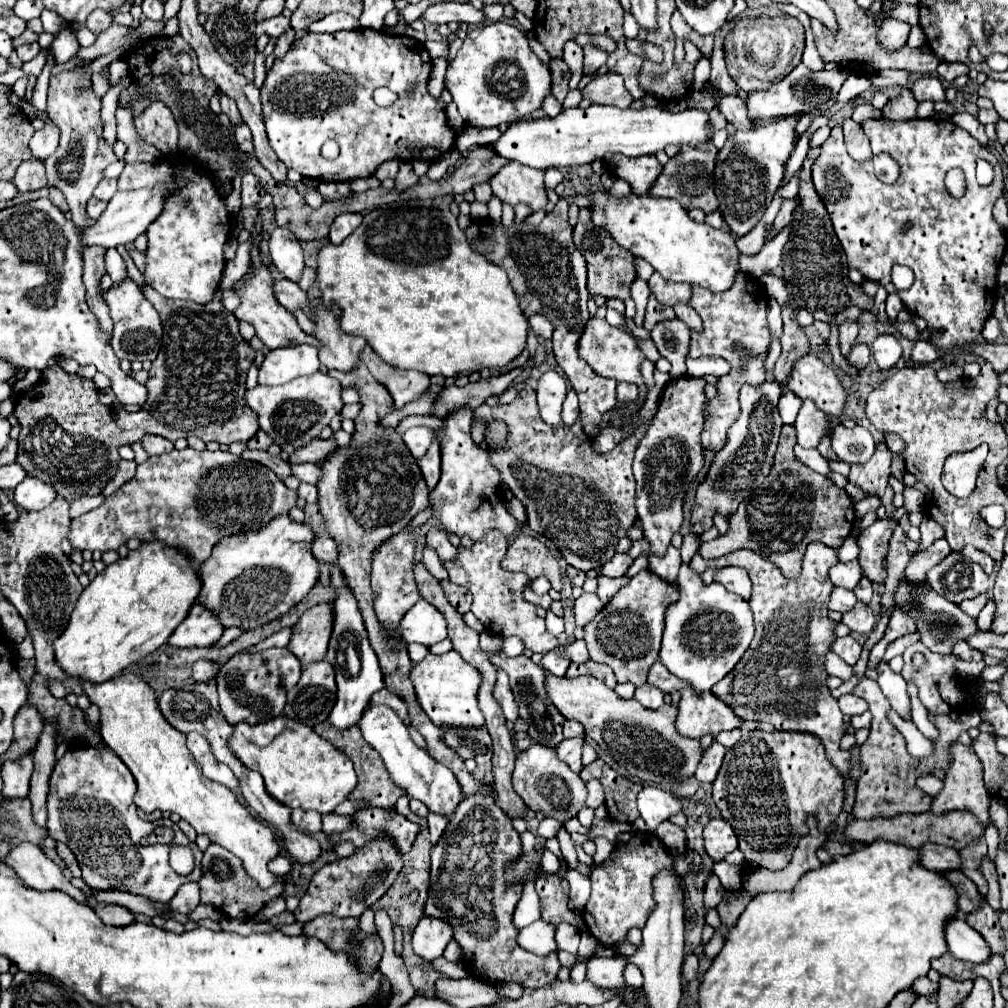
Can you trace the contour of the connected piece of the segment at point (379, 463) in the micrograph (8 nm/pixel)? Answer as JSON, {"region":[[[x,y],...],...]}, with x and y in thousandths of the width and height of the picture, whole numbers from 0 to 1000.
{"region":[[[356,359],[354,365],[346,371],[330,369],[330,375],[334,375],[340,385],[352,385],[356,389],[358,409],[352,415],[352,431],[350,431],[346,444],[334,446],[318,460],[320,472],[314,480],[316,508],[322,516],[326,532],[330,532],[330,536],[334,536],[334,544],[336,544],[334,562],[342,567],[344,579],[350,585],[350,589],[358,601],[362,623],[366,627],[366,637],[376,653],[376,659],[378,659],[382,683],[386,683],[390,688],[394,688],[398,694],[402,694],[402,698],[406,702],[408,720],[416,728],[420,728],[420,732],[424,734],[424,746],[428,748],[430,754],[441,758],[453,770],[453,774],[459,782],[459,788],[463,790],[463,788],[477,784],[477,778],[471,776],[469,770],[461,764],[459,754],[445,740],[438,738],[438,724],[426,714],[426,710],[422,710],[422,706],[418,706],[418,700],[414,698],[414,692],[410,687],[410,679],[404,673],[404,669],[410,661],[410,657],[406,655],[406,649],[404,649],[404,641],[400,635],[388,637],[386,631],[382,633],[382,625],[378,623],[374,609],[370,607],[370,585],[366,581],[368,550],[372,548],[372,544],[380,536],[384,536],[392,528],[406,522],[406,518],[426,502],[426,494],[424,494],[426,486],[422,482],[422,476],[418,472],[418,466],[416,466],[412,454],[402,444],[398,433],[394,433],[392,427],[380,427],[374,423],[374,419],[390,407],[390,397],[388,397],[386,389],[366,371],[366,367],[362,365],[360,359]]]}

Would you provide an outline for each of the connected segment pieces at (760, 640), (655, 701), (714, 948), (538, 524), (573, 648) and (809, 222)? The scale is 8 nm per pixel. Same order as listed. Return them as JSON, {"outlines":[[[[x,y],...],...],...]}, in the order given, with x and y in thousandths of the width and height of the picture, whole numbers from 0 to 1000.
{"outlines":[[[[803,540],[797,554],[797,567],[791,577],[785,577],[773,569],[773,563],[753,552],[747,546],[725,548],[723,552],[715,552],[711,556],[699,556],[693,548],[686,556],[686,563],[691,569],[697,569],[703,562],[735,562],[741,565],[747,577],[747,589],[743,601],[749,611],[749,633],[741,643],[735,659],[711,679],[705,687],[735,714],[751,714],[763,716],[769,724],[785,724],[785,726],[805,726],[814,732],[820,752],[840,768],[842,764],[842,746],[832,742],[832,734],[838,728],[836,724],[836,708],[830,696],[809,696],[811,692],[822,692],[824,685],[820,683],[820,665],[818,651],[824,647],[822,639],[826,639],[830,617],[820,611],[820,597],[826,585],[826,579],[820,571],[820,565],[828,562],[830,546],[818,540]]],[[[638,679],[630,685],[630,694],[634,698],[638,698],[640,702],[646,702],[646,704],[652,704],[658,700],[658,687],[650,681],[644,681],[644,679]]],[[[709,925],[707,931],[699,937],[699,946],[701,946],[703,950],[707,950],[707,948],[717,940],[717,937],[719,937],[719,929],[717,929],[715,925]]],[[[521,383],[513,395],[507,401],[501,403],[483,403],[477,401],[471,407],[471,415],[475,417],[489,417],[497,415],[505,423],[505,433],[503,433],[503,442],[499,446],[487,448],[487,460],[497,468],[499,478],[507,484],[507,488],[517,496],[517,500],[523,504],[523,520],[531,528],[543,532],[553,546],[559,550],[561,558],[584,567],[596,563],[604,554],[610,552],[610,542],[616,534],[622,532],[624,524],[632,516],[632,506],[630,506],[630,474],[626,468],[628,460],[628,450],[634,440],[634,437],[640,433],[644,423],[628,423],[628,429],[618,435],[606,448],[590,448],[588,437],[580,431],[576,415],[570,417],[570,421],[555,421],[555,423],[545,423],[537,417],[535,407],[533,407],[533,397],[531,397],[531,387]]],[[[578,635],[566,637],[566,641],[561,641],[561,647],[564,649],[564,653],[568,657],[580,657],[580,655],[584,655],[584,647],[582,647],[582,641],[580,641]]],[[[807,147],[795,169],[793,169],[793,204],[787,210],[785,218],[785,238],[777,246],[775,256],[775,274],[779,278],[779,284],[787,298],[791,298],[793,306],[799,306],[803,310],[809,308],[820,308],[820,312],[830,312],[838,308],[840,304],[852,304],[854,308],[866,306],[866,296],[858,294],[852,282],[844,282],[840,270],[840,260],[836,246],[828,234],[828,228],[824,224],[824,216],[813,198],[807,181],[805,181],[805,163],[813,155],[813,147]]]]}

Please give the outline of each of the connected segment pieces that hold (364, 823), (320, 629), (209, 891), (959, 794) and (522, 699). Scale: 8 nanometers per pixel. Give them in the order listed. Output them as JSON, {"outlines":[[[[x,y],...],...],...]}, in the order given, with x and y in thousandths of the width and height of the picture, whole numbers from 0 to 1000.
{"outlines":[[[[362,802],[350,808],[352,819],[340,825],[338,829],[328,829],[330,835],[348,833],[354,841],[360,841],[366,837],[366,833],[374,833],[378,829],[390,833],[394,845],[402,847],[406,845],[414,825],[416,817],[404,813],[394,804],[380,804],[380,802]]],[[[314,599],[307,603],[291,621],[291,631],[285,643],[297,653],[301,663],[322,653],[328,621],[330,621],[328,599]]],[[[209,837],[203,845],[201,845],[201,869],[197,873],[197,881],[199,881],[199,897],[209,899],[219,903],[225,911],[235,911],[235,913],[249,913],[267,893],[279,889],[279,883],[283,879],[283,875],[279,877],[271,877],[265,883],[259,883],[241,863],[241,857],[235,849],[231,849],[227,843]]],[[[947,736],[943,742],[945,748],[945,758],[943,762],[938,766],[938,774],[936,774],[936,784],[926,792],[924,798],[924,806],[926,808],[938,808],[938,806],[945,806],[945,804],[961,804],[965,806],[965,810],[969,810],[969,813],[973,813],[973,817],[981,817],[981,794],[983,790],[977,786],[977,776],[973,776],[973,756],[969,754],[967,746],[963,740],[955,740],[953,736]]],[[[485,647],[485,655],[489,661],[497,663],[505,675],[507,675],[507,683],[511,687],[511,694],[515,698],[515,710],[525,718],[525,732],[529,738],[539,738],[539,740],[553,740],[557,734],[559,734],[559,728],[557,728],[557,720],[561,716],[561,712],[557,710],[557,706],[553,706],[553,702],[547,698],[547,694],[543,692],[541,688],[541,681],[539,681],[539,663],[529,659],[521,649],[517,651],[511,651],[511,653],[505,653],[501,651],[499,647]]]]}

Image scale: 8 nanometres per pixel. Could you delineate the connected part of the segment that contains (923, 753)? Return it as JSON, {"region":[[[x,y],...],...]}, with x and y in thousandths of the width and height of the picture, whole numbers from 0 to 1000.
{"region":[[[884,704],[882,714],[884,714],[884,716],[888,718],[888,722],[898,730],[898,734],[900,734],[900,744],[902,744],[902,748],[904,748],[908,754],[914,754],[914,752],[920,752],[920,750],[926,748],[926,744],[928,744],[926,736],[920,734],[920,732],[910,724],[910,720],[908,720],[906,716],[900,716],[900,714],[892,712],[892,710],[888,708],[888,704]]]}

